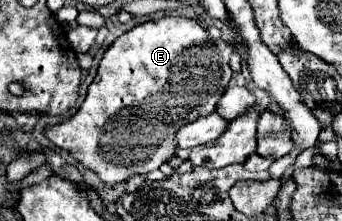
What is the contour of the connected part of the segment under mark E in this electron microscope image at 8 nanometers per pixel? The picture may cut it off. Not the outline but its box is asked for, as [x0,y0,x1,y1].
[44,17,234,185]

